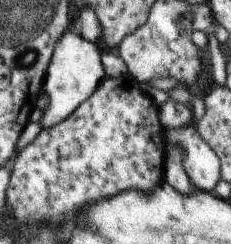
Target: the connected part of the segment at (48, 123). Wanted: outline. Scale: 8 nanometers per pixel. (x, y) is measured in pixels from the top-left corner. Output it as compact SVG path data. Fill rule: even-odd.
M66 30L54 45L50 65L43 79L42 93L46 94L48 103L46 103L46 109L41 111L40 127L52 127L52 125L58 125L58 121L64 121L64 117L68 117L70 111L74 111L75 107L78 107L96 89L104 77L103 73L100 53L96 45L82 39L78 31Z

